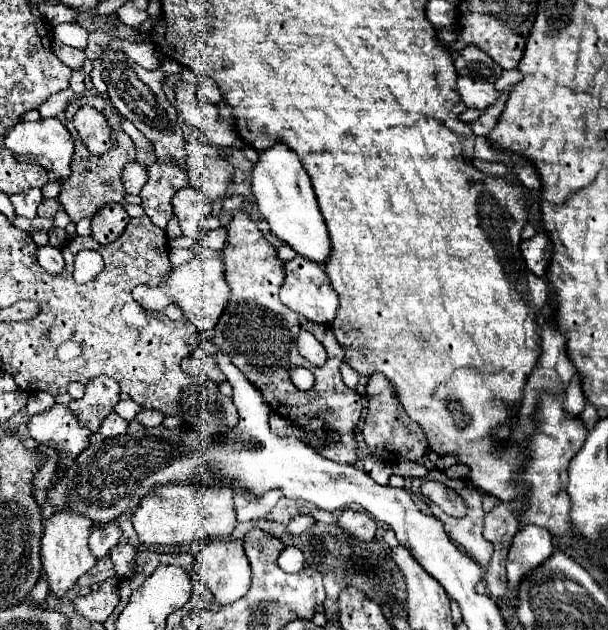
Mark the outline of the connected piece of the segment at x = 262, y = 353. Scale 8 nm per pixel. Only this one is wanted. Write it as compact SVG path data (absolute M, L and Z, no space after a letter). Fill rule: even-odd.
M236 212L226 228L228 238L224 248L224 264L226 282L232 294L222 318L214 328L212 342L224 354L228 354L234 366L238 366L238 370L262 392L272 412L280 414L306 432L306 444L314 452L342 464L356 464L360 456L356 426L362 414L362 400L360 394L348 388L342 380L342 344L336 340L330 326L310 322L280 302L278 290L280 280L284 280L284 262L278 258L276 248L264 238L256 224L244 212ZM300 330L312 332L326 346L328 362L324 366L316 368L300 356L296 344ZM290 366L308 368L316 378L314 386L310 390L298 390L290 380Z

